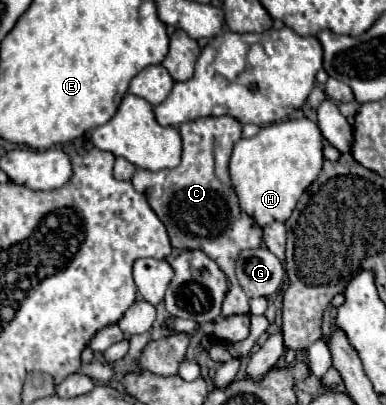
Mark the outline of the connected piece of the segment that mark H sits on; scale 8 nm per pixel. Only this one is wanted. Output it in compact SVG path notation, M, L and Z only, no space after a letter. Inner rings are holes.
M297 118L297 120L285 120L271 126L261 128L261 132L253 138L241 138L231 154L229 162L229 174L233 180L233 188L239 196L239 202L247 214L255 218L259 226L269 226L275 220L285 222L291 212L295 210L301 194L311 186L311 182L317 180L321 168L323 168L323 134L315 122L309 118Z

